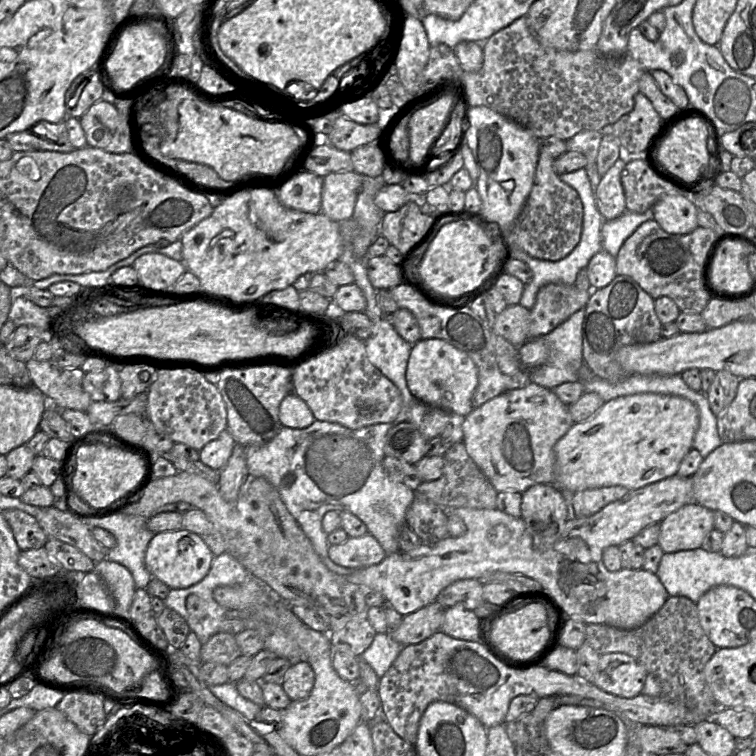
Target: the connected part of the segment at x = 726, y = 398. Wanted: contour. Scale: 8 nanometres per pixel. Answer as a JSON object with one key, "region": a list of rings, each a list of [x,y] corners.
{"region":[[[718,371],[706,393],[709,407],[715,416],[720,415],[734,400],[740,378],[728,371]]]}

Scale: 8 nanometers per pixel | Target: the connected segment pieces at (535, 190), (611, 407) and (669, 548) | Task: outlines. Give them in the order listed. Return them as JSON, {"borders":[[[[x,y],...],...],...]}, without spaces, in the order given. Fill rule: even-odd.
{"borders":[[[[539,153],[531,192],[513,222],[508,239],[512,248],[519,248],[533,258],[559,261],[569,255],[580,241],[583,205],[579,194],[564,183],[553,168],[554,159]]],[[[639,393],[617,397],[604,403],[590,419],[574,423],[556,443],[554,485],[559,489],[578,491],[624,486],[630,491],[643,488],[677,475],[683,458],[693,449],[694,435],[699,426],[699,412],[690,400],[673,395]]],[[[687,504],[660,522],[658,545],[664,553],[698,549],[713,529],[713,511],[698,504]]]]}

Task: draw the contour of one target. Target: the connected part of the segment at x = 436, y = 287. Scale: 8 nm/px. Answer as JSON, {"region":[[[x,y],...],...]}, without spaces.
{"region":[[[459,220],[442,226],[420,255],[412,273],[433,294],[455,297],[476,288],[496,265],[503,251],[500,241],[477,224]]]}

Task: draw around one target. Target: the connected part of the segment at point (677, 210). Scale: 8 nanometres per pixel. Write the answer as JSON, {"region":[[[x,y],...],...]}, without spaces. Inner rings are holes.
{"region":[[[664,195],[652,206],[653,218],[669,234],[688,234],[699,225],[698,208],[687,195]]]}

